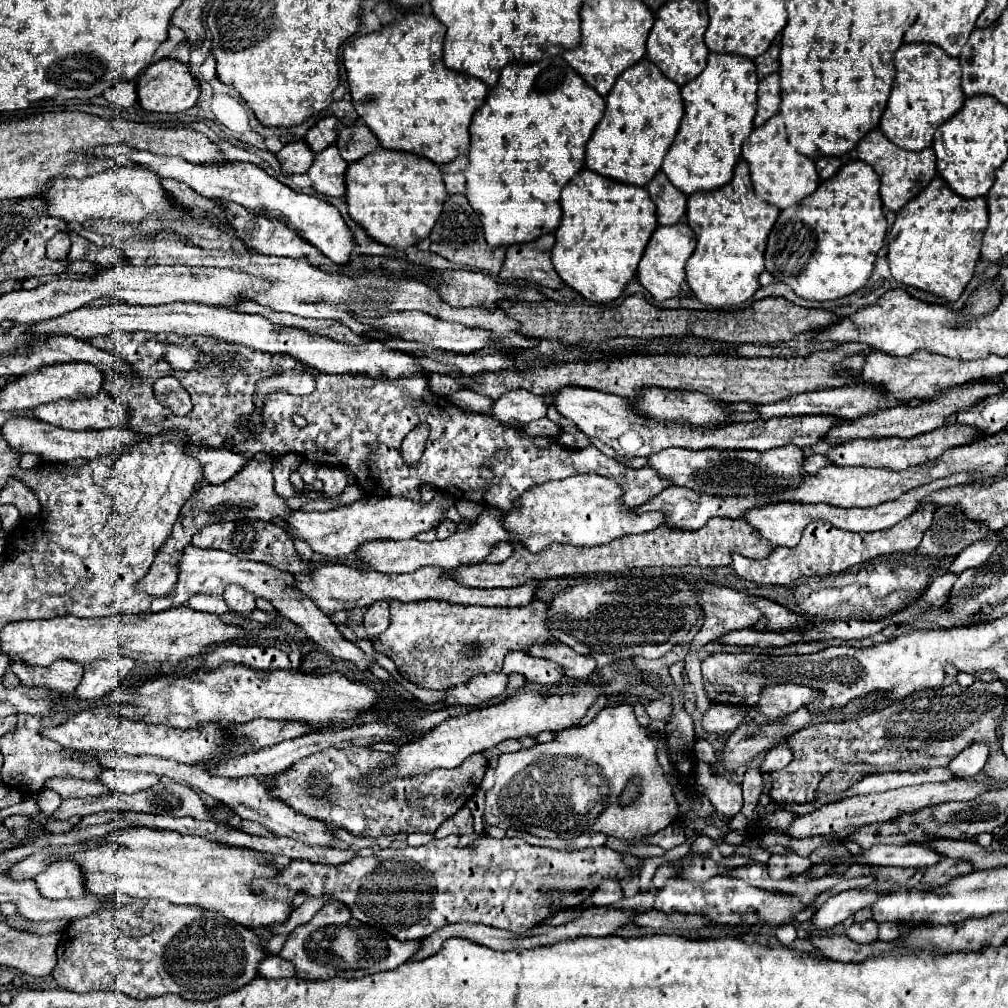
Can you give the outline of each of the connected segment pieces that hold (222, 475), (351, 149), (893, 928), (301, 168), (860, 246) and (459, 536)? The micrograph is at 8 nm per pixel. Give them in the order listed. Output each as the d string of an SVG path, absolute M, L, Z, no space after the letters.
M189 444L187 452L203 464L205 480L211 484L221 484L233 478L241 468L245 468L245 462L247 462L241 454L227 448L213 450L213 448L199 448Z
M357 122L353 126L345 126L339 132L337 148L339 148L341 156L351 164L351 162L357 162L363 156L375 152L379 148L379 142L363 122Z
M884 922L879 924L878 940L893 941L900 936L898 926L894 923Z
M291 142L277 152L277 160L287 174L305 174L313 164L315 154L305 142Z
M861 160L845 164L835 178L819 184L819 188L807 196L797 208L787 208L779 214L779 220L769 234L765 268L777 280L793 288L793 292L807 300L835 300L849 296L863 288L871 278L877 252L883 246L887 234L887 220L883 216L883 202L879 198L879 176Z
M483 510L479 520L471 524L471 528L463 528L453 532L445 540L421 542L417 538L411 540L385 540L385 542L369 542L355 550L355 556L369 564L377 572L415 572L423 566L437 566L441 570L457 568L459 564L479 564L491 552L497 542L509 542L511 534L503 528L503 516L495 516L489 510Z

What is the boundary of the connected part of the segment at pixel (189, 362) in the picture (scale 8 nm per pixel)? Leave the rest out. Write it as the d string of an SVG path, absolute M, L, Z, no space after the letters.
M171 346L171 348L167 348L167 360L169 360L169 364L175 368L175 370L191 370L193 368L193 364L195 364L195 360L197 360L197 356L195 356L197 352L193 350L193 348L181 348L181 346Z

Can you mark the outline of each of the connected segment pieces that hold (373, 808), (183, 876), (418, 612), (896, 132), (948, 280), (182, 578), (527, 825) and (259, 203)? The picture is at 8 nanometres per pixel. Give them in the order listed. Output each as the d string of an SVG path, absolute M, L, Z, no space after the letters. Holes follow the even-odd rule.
M355 746L351 750L329 748L319 754L311 754L305 760L297 760L293 768L275 774L271 780L263 780L267 792L283 800L295 812L317 818L325 824L345 828L353 836L383 836L397 832L435 832L447 818L451 818L469 796L477 790L487 760L481 754L469 756L461 766L453 770L427 772L425 776L411 776L409 780L388 780L381 787L359 786L367 776L380 768L393 764L394 757L371 748Z
M151 828L113 830L103 838L89 838L85 842L95 842L97 846L79 850L67 856L67 860L73 860L81 866L85 890L89 894L165 898L171 904L201 906L205 910L221 912L229 920L251 928L283 922L293 912L291 902L265 902L249 888L253 878L273 878L277 874L273 866L265 864L269 854L247 848L227 848L201 836L185 836L171 830L159 832Z
M391 600L391 622L389 628L375 636L373 648L379 654L391 658L403 678L409 682L445 690L457 684L469 682L471 676L501 672L503 658L511 650L527 650L535 640L551 638L545 626L547 604L533 600L519 608L487 608L487 606L461 606L441 600L421 602L397 602ZM473 642L481 642L477 656L467 656L465 648Z
M903 44L893 62L897 76L879 128L903 150L925 150L931 146L935 130L963 108L965 94L961 90L959 60L935 44Z
M939 176L899 212L889 232L889 268L897 282L931 292L949 302L959 300L973 278L981 238L987 228L985 198L961 198Z
M189 546L185 550L183 558L181 558L181 564L179 564L179 580L175 584L173 602L177 606L187 604L189 596L193 596L193 594L219 594L221 596L223 590L225 590L225 586L237 584L237 586L253 592L255 596L269 600L279 614L283 614L293 624L297 624L299 628L303 628L303 632L307 634L307 638L313 640L317 646L321 646L325 652L333 654L333 658L347 662L349 668L359 670L359 672L371 670L371 666L377 664L375 658L371 658L369 654L365 654L353 642L345 640L339 634L339 630L335 628L335 624L329 620L329 616L325 616L307 596L301 596L301 592L293 592L293 576L295 574L283 572L279 568L273 568L271 564L265 564L265 562L241 560L239 556L233 556L233 554L223 552L223 550L203 550L203 548Z
M615 706L615 708L603 708L587 726L577 726L577 728L565 728L565 732L557 732L555 738L551 742L545 742L545 744L535 744L531 748L523 748L523 750L517 750L517 752L511 752L511 754L501 754L499 760L497 760L497 784L493 790L487 792L487 798L485 798L485 822L487 824L495 824L495 826L513 826L515 824L515 830L523 830L523 832L529 832L533 836L539 836L539 838L577 838L581 834L589 834L589 832L601 832L601 834L607 834L607 836L615 836L615 838L623 838L623 840L633 840L633 838L643 838L643 836L653 836L657 834L659 830L667 828L669 824L673 824L679 816L679 802L673 794L673 786L671 782L665 778L665 772L657 760L657 744L659 744L661 738L657 736L649 736L645 732L645 728L639 726L635 714L633 714L633 706ZM631 778L639 778L641 780L641 792L637 796L637 800L629 806L621 806L619 804L619 796L621 792L625 790L625 784L631 780Z
M97 146L97 148L89 148L85 152L93 154L93 156L103 156L103 158L125 156L127 160L131 160L147 170L153 170L161 178L175 178L179 182L185 182L189 188L193 188L203 198L235 202L257 216L279 220L287 228L293 228L303 240L307 240L309 244L319 248L319 252L325 254L335 264L345 264L349 254L355 248L351 230L347 228L347 224L343 222L343 218L335 206L331 206L325 200L319 200L315 196L301 194L301 192L287 188L285 184L281 184L279 180L275 180L263 168L259 168L255 164L229 160L229 162L223 162L223 166L217 166L217 164L215 166L199 166L199 164L191 164L177 156L157 156L151 152L127 148L127 146Z

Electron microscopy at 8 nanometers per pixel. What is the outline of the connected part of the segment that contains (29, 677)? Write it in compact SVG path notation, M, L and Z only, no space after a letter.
M59 660L47 668L41 666L27 666L27 664L13 664L13 672L19 676L21 684L25 686L47 686L59 694L75 692L77 684L81 682L83 666L69 660Z

